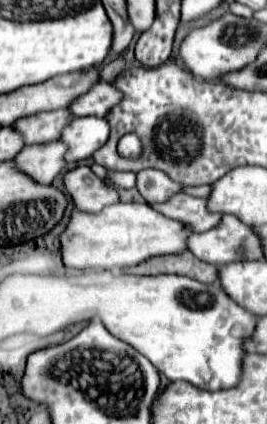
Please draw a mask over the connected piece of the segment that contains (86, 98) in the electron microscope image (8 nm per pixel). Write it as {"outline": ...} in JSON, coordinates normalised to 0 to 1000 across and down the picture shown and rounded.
{"outline":[[[363,193],[356,203],[333,208],[333,217],[281,231],[251,250],[251,259],[266,264],[273,278],[393,274],[401,259],[431,241],[446,241],[446,212],[431,212],[431,203],[416,203],[416,193]]]}

